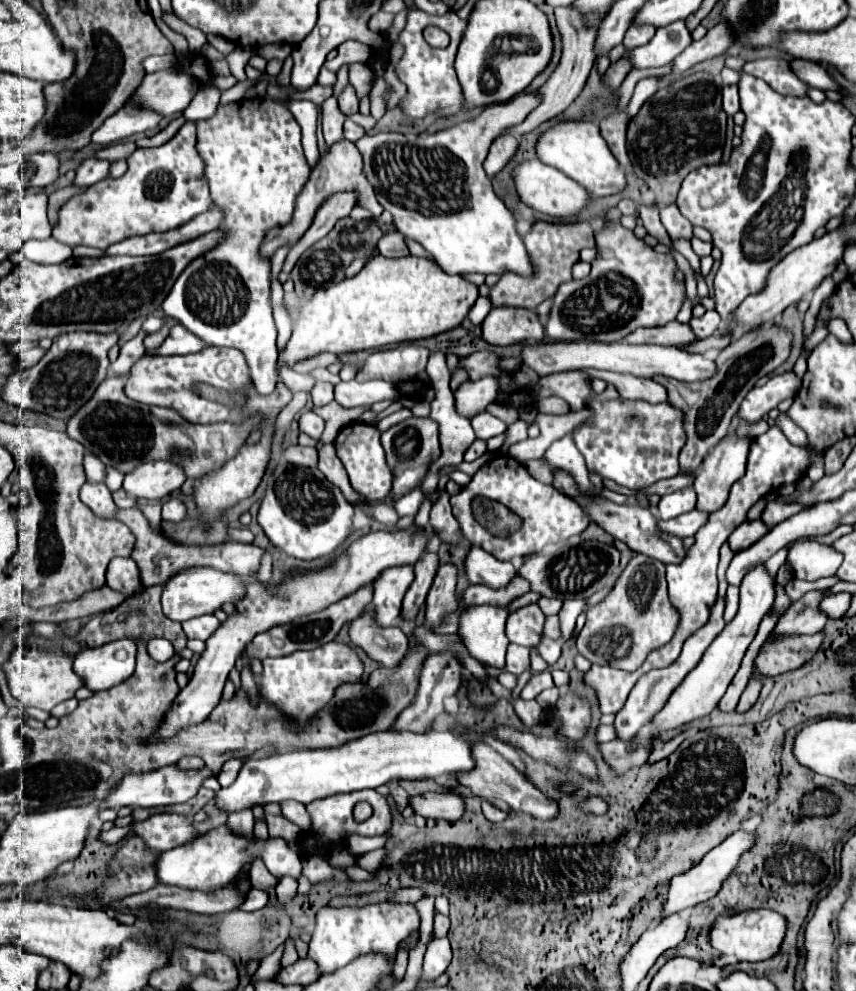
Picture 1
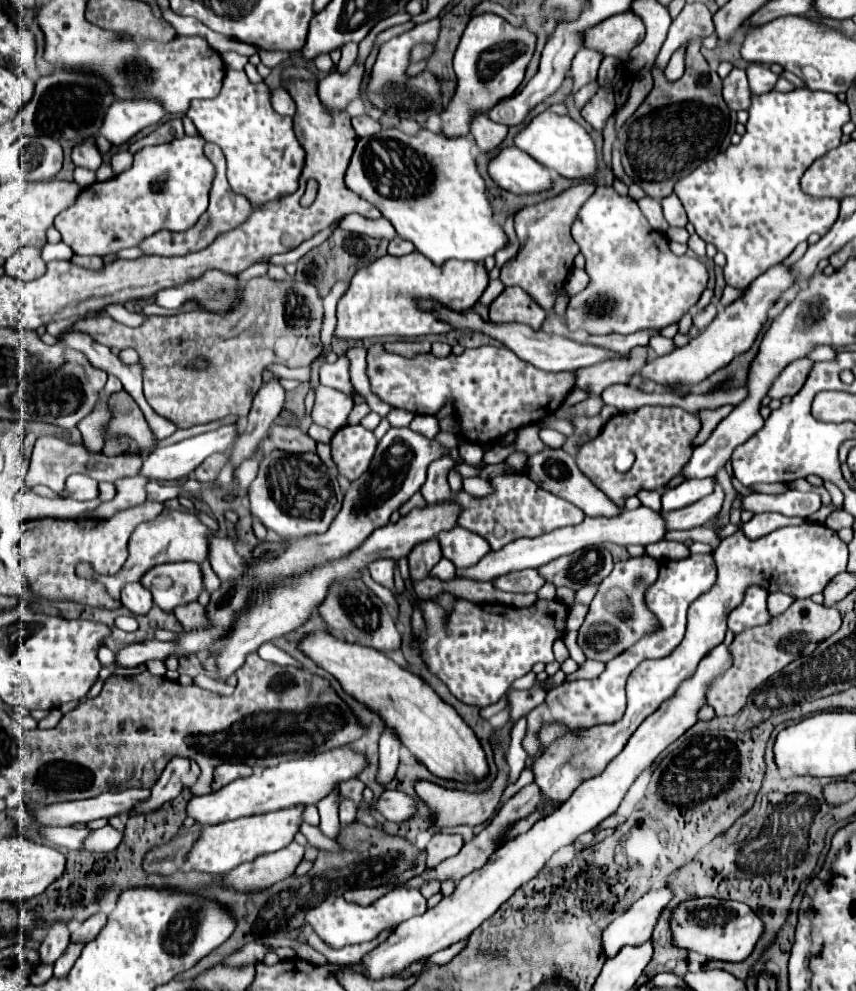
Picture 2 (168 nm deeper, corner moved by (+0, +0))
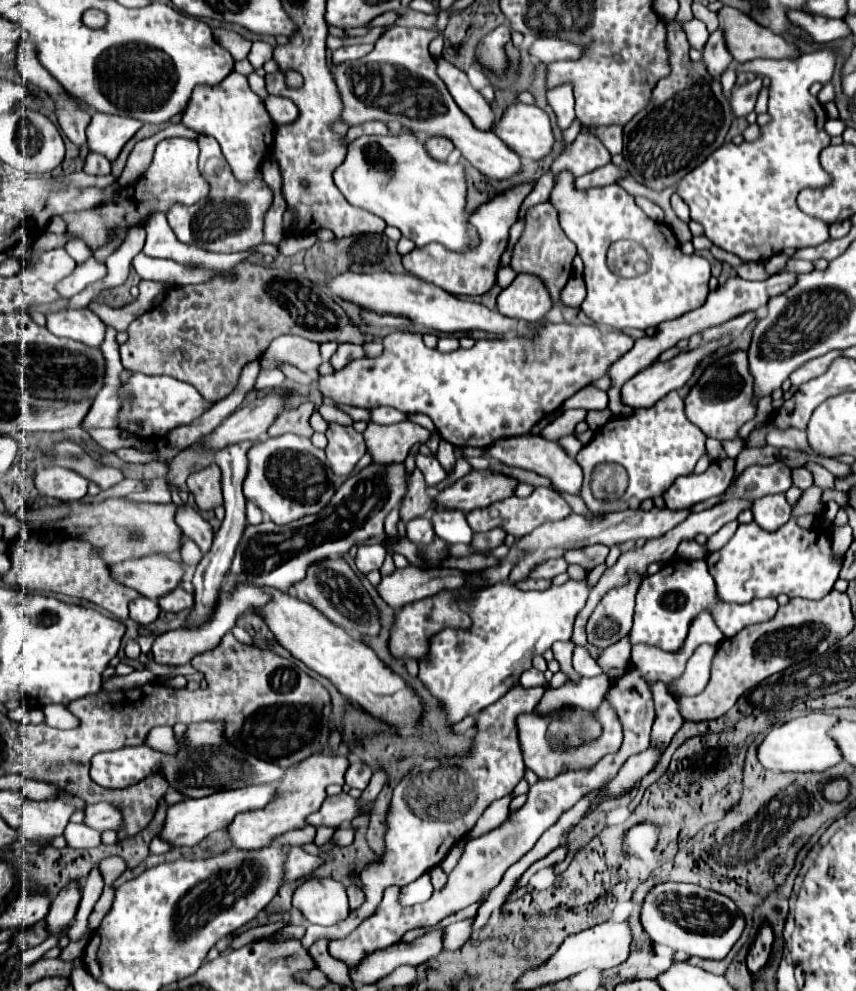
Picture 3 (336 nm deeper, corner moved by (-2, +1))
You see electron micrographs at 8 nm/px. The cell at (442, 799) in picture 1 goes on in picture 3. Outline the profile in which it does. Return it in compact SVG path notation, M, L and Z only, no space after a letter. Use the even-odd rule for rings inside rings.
M338 794L338 796L328 796L322 804L322 808L316 814L308 816L310 826L330 826L330 828L342 828L348 826L344 822L352 822L360 814L358 802L350 798L348 794Z

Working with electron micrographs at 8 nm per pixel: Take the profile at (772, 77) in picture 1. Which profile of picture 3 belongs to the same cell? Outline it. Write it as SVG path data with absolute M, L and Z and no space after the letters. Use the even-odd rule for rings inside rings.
M756 78L752 82L746 82L744 86L734 86L732 88L732 96L730 96L730 106L732 106L732 114L736 118L746 116L754 110L758 92L762 88L762 78Z

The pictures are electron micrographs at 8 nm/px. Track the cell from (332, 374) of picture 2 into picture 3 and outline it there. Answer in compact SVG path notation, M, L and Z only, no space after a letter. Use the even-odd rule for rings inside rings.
M344 342L344 344L338 344L338 350L336 350L334 356L332 356L332 366L334 366L334 370L340 370L340 368L344 368L348 362L352 362L354 358L364 358L364 356L366 356L364 346Z

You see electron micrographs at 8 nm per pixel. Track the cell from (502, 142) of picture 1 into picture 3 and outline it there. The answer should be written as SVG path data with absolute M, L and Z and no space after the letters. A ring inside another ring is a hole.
M438 58L436 64L438 64L438 76L448 86L448 92L452 94L460 110L470 116L476 128L490 130L494 124L494 112L490 104L482 98L482 94L470 84L466 72L462 72L444 58Z

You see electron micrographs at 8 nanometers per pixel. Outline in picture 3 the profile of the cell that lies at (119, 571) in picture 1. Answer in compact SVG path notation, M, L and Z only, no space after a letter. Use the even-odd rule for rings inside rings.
M138 598L130 604L130 618L142 626L152 624L158 618L158 602L156 600L148 600L148 598Z

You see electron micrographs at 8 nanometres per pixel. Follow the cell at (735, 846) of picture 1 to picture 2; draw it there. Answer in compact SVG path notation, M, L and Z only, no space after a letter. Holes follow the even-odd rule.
M662 885L638 899L624 915L616 917L602 935L602 947L608 957L614 957L624 945L640 945L650 939L662 909L674 899L674 891Z

